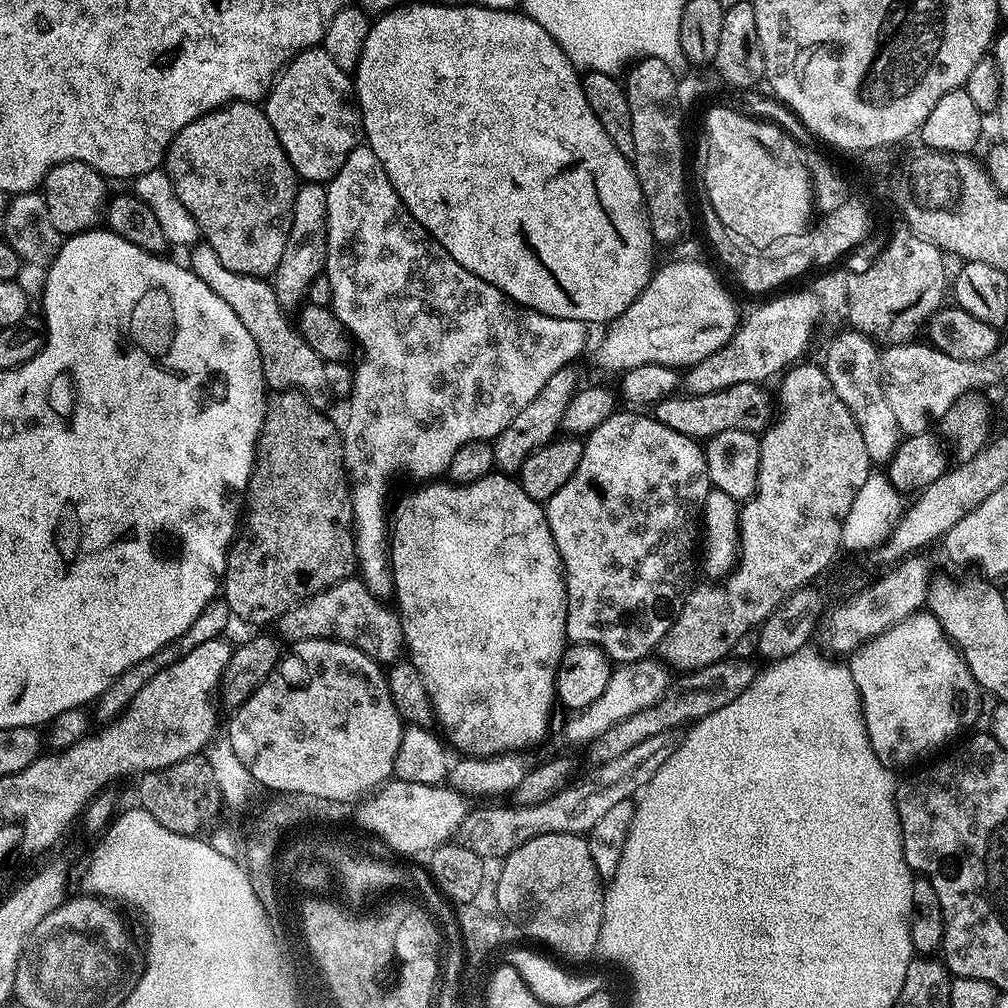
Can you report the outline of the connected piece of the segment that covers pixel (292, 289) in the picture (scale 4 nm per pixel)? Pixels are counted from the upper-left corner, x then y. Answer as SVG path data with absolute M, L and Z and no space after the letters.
M304 182L296 189L296 201L292 211L290 234L286 238L286 250L282 250L282 262L274 273L276 297L281 308L299 309L305 303L310 286L325 271L328 263L328 190L320 182Z

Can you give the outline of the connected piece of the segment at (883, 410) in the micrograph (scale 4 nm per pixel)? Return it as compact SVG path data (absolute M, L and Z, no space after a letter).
M847 330L836 336L828 344L828 353L822 359L822 367L834 386L834 394L846 402L858 430L862 430L862 443L866 445L866 454L870 454L873 465L884 466L891 460L902 439L898 418L884 397L884 389L878 379L878 348L873 341L861 332Z

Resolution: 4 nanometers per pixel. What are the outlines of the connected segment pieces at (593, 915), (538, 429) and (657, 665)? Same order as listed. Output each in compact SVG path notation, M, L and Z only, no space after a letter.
M574 832L538 834L538 838L530 838L518 850L503 857L501 864L504 865L496 880L495 907L509 921L512 919L526 935L549 944L554 951L572 960L584 960L592 951L597 951L606 888L583 835Z
M567 367L552 375L546 381L546 386L542 386L542 390L534 394L534 402L526 402L526 406L518 410L518 418L514 418L514 422L510 422L510 426L499 432L495 440L491 441L496 459L495 467L499 471L505 474L519 473L522 462L526 462L526 458L530 458L534 450L557 439L566 414L566 406L570 406L570 398L578 391L576 376L572 371L571 367Z
M654 658L617 665L612 671L606 688L594 703L581 714L574 712L569 715L571 717L566 722L567 738L572 742L589 743L598 734L608 730L610 725L629 717L630 714L637 713L646 706L653 705L670 682L669 677L666 678L665 674L660 672L660 668L662 669L661 663Z

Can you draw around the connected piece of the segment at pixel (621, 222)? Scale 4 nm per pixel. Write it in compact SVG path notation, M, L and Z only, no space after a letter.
M434 2L407 4L394 8L391 12L385 12L379 18L371 21L366 46L362 46L362 58L354 73L356 99L360 106L360 115L364 118L363 139L366 141L367 147L374 150L378 162L382 162L382 170L386 170L398 198L402 198L402 202L410 210L410 214L414 214L414 218L419 224L440 243L446 250L446 254L450 254L450 258L454 258L454 262L458 262L458 266L466 266L466 270L470 270L478 278L490 282L495 288L505 292L515 304L521 304L523 308L532 308L550 318L581 320L585 326L593 326L592 324L604 326L617 320L630 306L630 302L634 302L638 298L638 294L642 294L642 290L652 279L654 241L648 225L648 211L644 209L644 195L636 177L636 169L633 168L631 159L624 156L622 150L618 150L618 146L614 146L614 142L610 142L610 134L606 134L606 130L602 130L602 122L598 122L598 118L594 118L594 110L590 110L590 102L586 102L581 73L570 62L570 58L566 58L566 54L562 54L558 42L554 42L554 38L550 38L550 34L546 34L546 30L542 30L542 26L538 26L538 22L534 22L530 17L524 15L523 11L503 12L500 8L475 8L468 2L460 3L457 8L438 6Z

